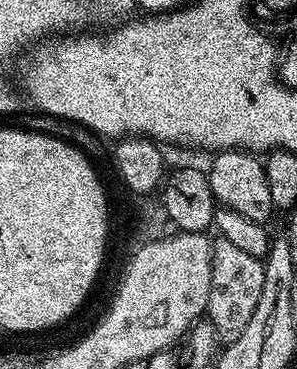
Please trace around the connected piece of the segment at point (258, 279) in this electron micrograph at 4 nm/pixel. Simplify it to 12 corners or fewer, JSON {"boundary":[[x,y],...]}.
{"boundary":[[213,242],[205,316],[219,342],[244,335],[263,258]]}

